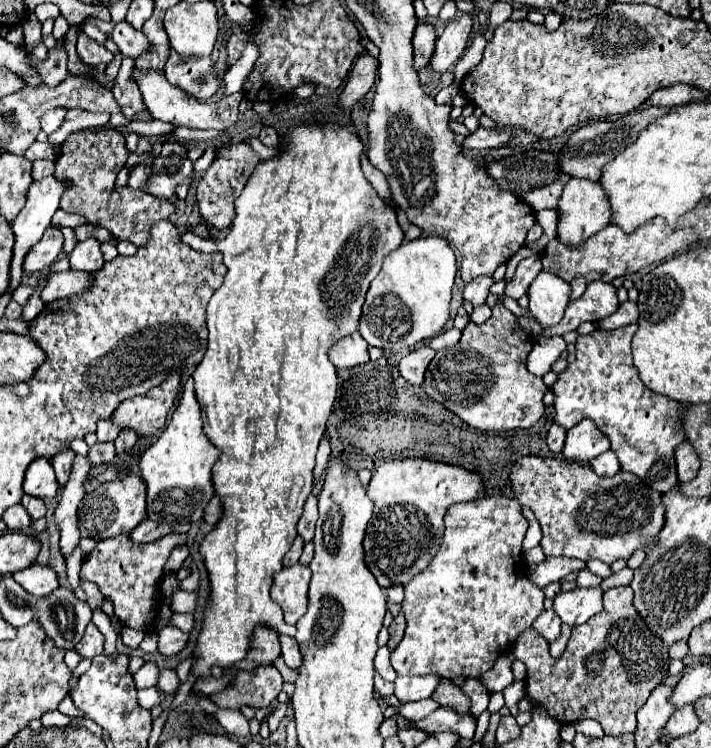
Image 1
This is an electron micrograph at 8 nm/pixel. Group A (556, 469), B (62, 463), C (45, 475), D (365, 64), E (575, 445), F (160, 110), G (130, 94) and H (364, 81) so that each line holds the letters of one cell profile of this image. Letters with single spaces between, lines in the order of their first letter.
A
B
C
D H
E
F
G

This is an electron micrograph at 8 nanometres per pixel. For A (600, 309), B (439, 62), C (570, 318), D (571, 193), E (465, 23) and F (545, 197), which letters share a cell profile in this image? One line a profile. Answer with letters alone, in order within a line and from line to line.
A C
B E
D
F

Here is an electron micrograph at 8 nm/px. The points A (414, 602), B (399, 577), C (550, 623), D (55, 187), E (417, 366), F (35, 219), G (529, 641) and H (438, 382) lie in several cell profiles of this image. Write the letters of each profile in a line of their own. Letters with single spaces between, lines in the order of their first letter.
A
B
C
D F
E
G
H

